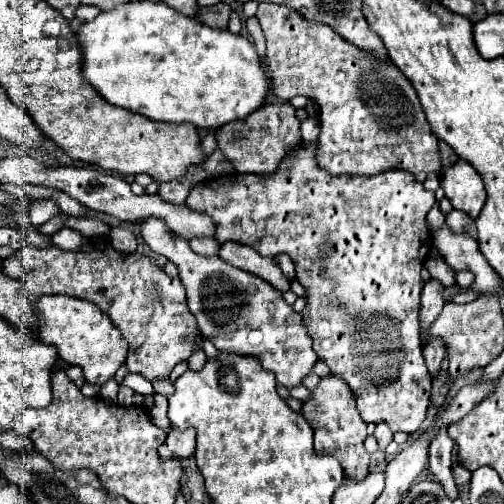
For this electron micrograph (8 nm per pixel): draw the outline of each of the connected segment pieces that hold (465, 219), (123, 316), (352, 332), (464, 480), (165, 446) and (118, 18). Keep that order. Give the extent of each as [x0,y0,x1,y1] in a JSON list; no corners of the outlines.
[[446,209,470,235],[4,237,200,381],[186,143,436,433],[452,467,471,495],[158,427,196,459],[76,1,270,129]]

